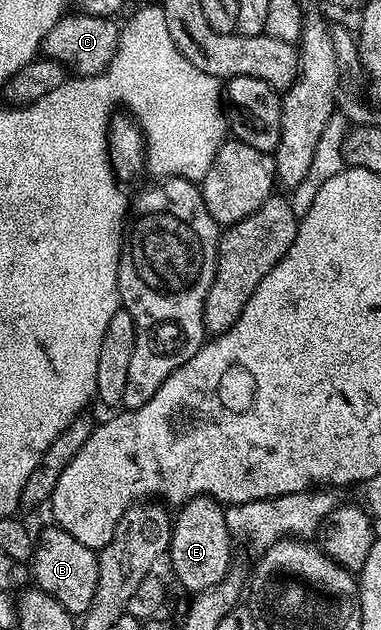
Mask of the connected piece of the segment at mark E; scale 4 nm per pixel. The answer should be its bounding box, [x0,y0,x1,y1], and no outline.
[166,496,234,596]

